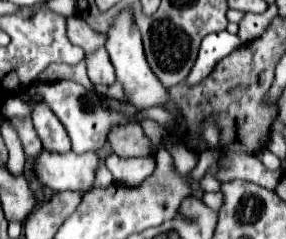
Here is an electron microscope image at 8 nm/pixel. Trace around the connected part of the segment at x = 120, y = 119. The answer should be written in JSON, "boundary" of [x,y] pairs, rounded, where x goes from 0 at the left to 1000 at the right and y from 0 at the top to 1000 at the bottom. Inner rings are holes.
{"boundary":[[[185,339],[185,347],[129,347],[115,372],[129,372],[157,431],[178,448],[178,464],[206,490],[206,506],[220,515],[220,531],[234,540],[241,573],[248,573],[248,607],[262,640],[304,640],[304,632],[346,632],[367,590],[374,590],[374,556],[388,548],[395,523],[430,523],[444,515],[444,481],[430,473],[402,473],[402,464],[367,464],[346,431],[346,414],[311,389],[290,356],[262,347],[262,339]]]}

